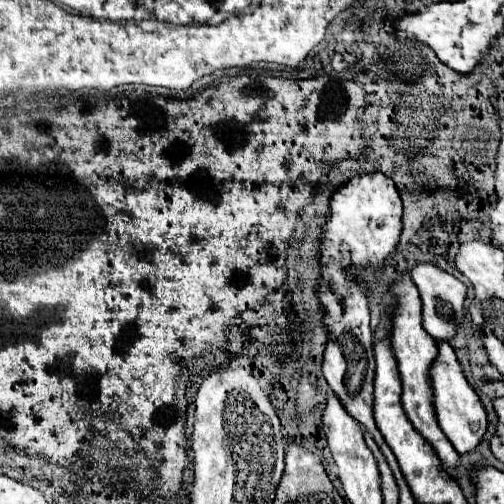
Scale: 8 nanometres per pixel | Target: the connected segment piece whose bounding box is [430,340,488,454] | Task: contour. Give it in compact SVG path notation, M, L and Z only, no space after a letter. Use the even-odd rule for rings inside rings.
M438 340L436 344L438 344L438 356L430 366L434 412L436 412L436 418L438 418L438 426L442 428L446 438L452 442L452 446L460 454L466 454L480 444L480 440L486 432L486 426L488 426L486 410L484 410L482 402L478 400L476 392L472 390L472 386L466 382L452 346L448 342L442 342L442 340Z

